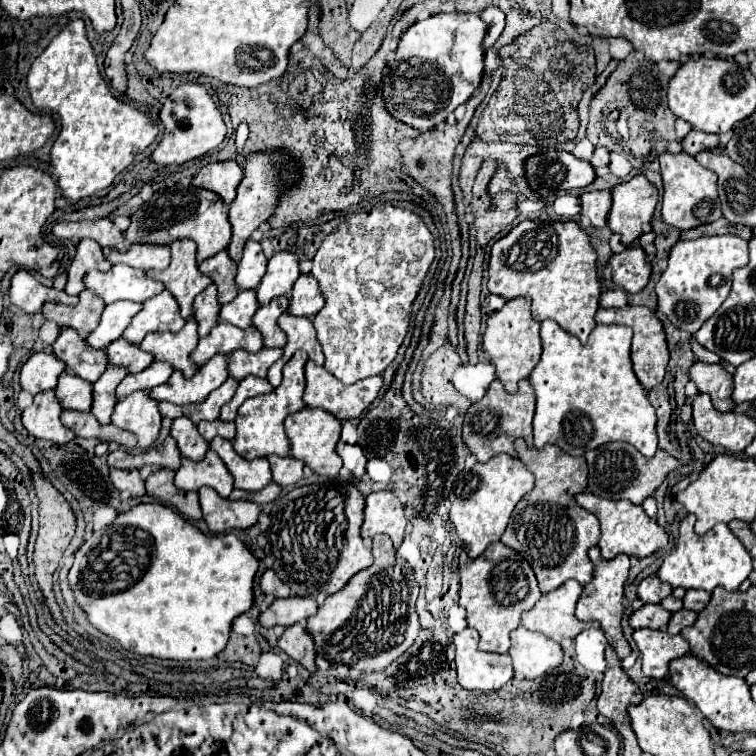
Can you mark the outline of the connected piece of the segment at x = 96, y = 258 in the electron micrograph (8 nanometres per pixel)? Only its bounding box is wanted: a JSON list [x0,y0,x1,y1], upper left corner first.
[65,238,103,296]

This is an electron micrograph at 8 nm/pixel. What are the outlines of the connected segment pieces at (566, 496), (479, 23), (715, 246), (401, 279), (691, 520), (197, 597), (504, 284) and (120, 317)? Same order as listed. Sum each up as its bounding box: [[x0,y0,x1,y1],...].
[[501,440,601,594],[385,14,487,130],[655,234,749,334],[311,206,435,384],[659,514,753,592],[69,502,259,660],[489,220,601,344],[87,300,143,348]]

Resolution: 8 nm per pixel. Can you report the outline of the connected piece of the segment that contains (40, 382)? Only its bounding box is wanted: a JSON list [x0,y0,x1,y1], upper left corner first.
[21,352,65,396]

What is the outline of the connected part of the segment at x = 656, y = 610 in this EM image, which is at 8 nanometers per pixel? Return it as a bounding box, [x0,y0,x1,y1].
[629,604,671,628]

